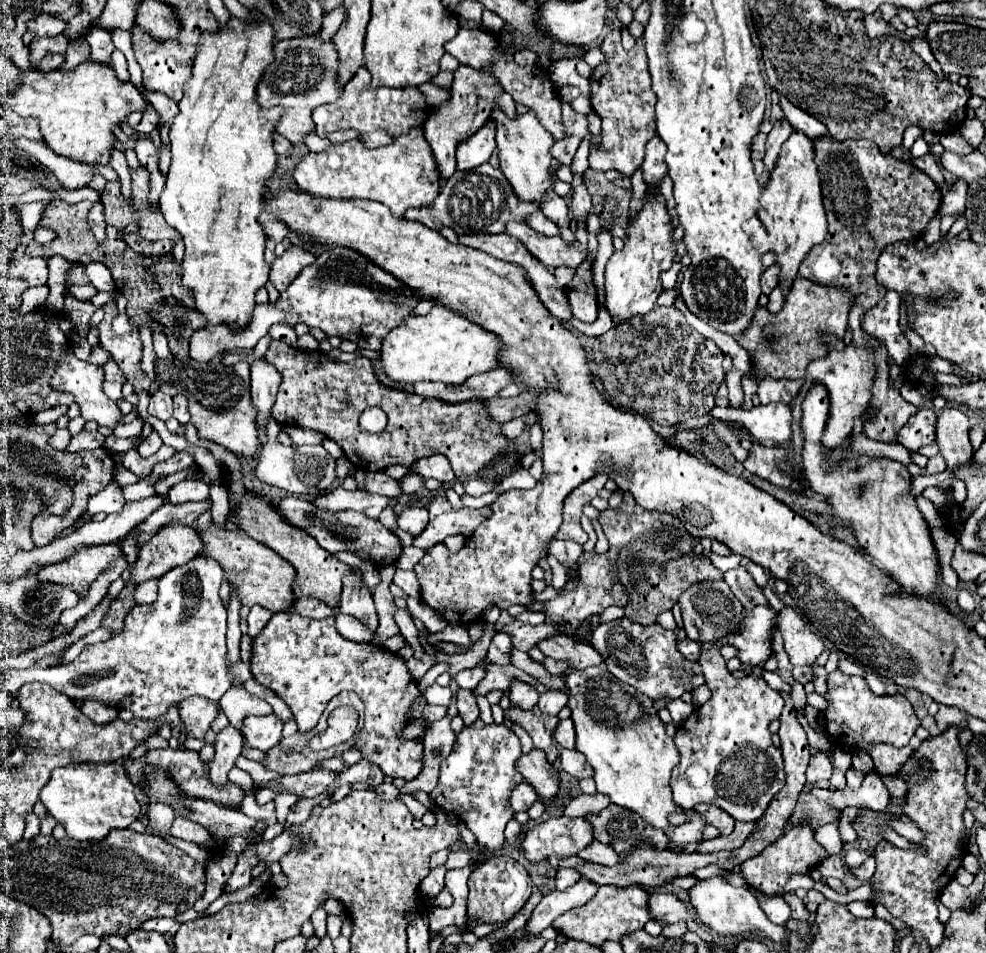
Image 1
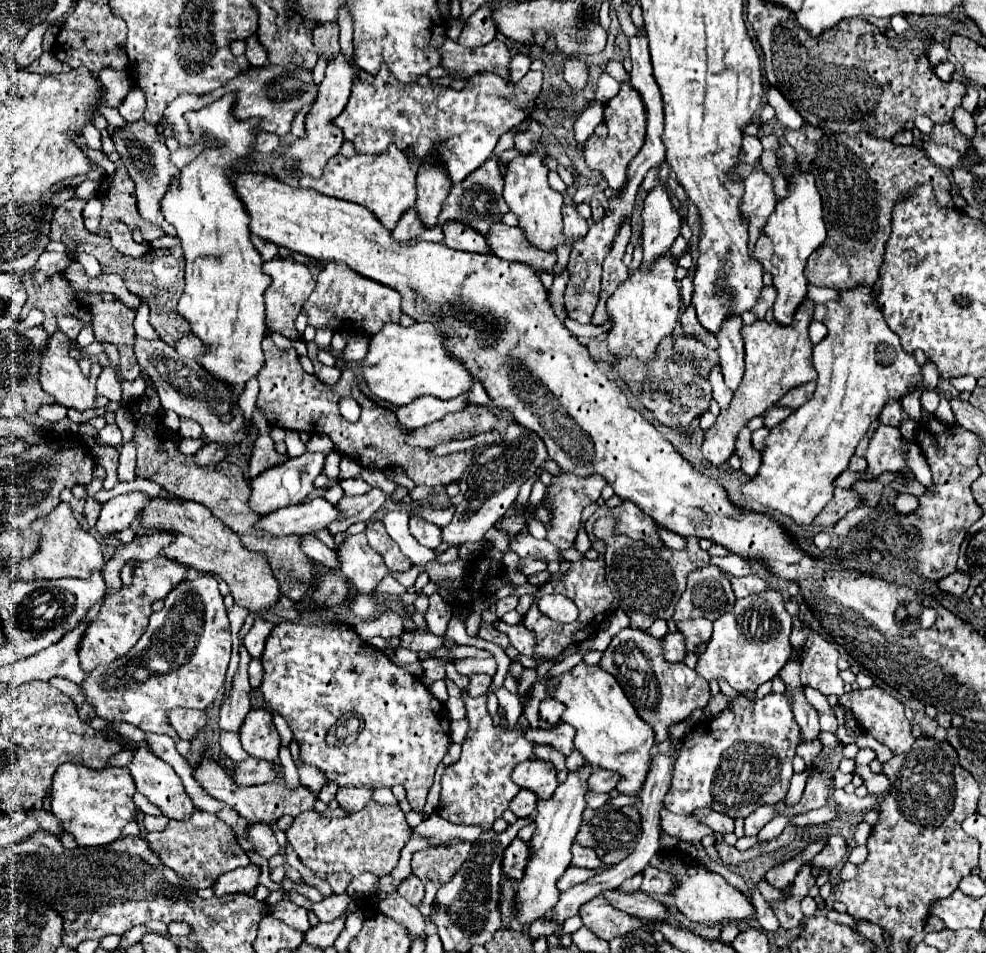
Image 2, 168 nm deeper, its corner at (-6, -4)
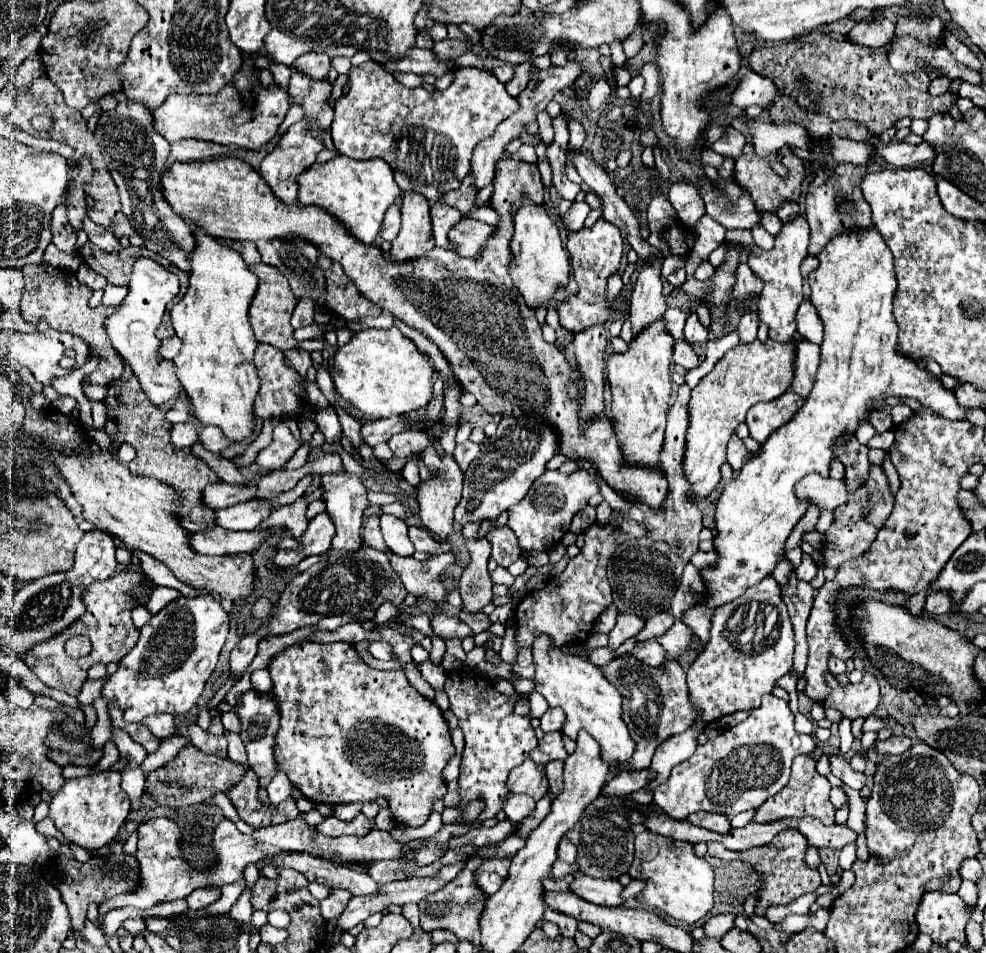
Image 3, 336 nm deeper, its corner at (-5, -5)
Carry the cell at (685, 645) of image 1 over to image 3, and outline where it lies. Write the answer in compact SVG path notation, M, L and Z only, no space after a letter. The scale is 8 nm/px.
M648 639L644 643L638 643L628 655L634 655L638 661L652 665L652 667L660 667L662 661L666 659L666 651L658 645L656 639Z

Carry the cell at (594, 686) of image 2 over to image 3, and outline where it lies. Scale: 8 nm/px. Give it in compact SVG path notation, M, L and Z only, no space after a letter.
M540 635L534 641L532 659L536 665L536 691L548 701L550 707L560 707L566 713L566 723L562 729L564 735L576 739L578 731L584 729L600 743L602 759L606 759L608 763L614 765L624 759L630 759L630 755L634 753L634 741L630 739L626 723L622 723L620 717L620 695L616 687L606 681L602 671L582 657L562 653L560 647L556 647L548 635Z

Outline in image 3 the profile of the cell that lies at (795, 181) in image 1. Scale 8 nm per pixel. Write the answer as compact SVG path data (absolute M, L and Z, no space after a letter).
M800 215L792 223L786 223L776 237L776 245L770 251L752 249L748 265L756 271L756 275L762 279L764 289L758 299L758 317L762 323L768 325L768 337L772 341L792 341L796 335L796 311L802 301L802 275L800 275L800 263L808 253L810 243L810 229L806 219Z

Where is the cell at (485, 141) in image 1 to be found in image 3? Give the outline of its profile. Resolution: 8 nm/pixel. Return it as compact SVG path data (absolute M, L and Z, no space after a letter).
M368 61L360 67L352 67L350 91L334 103L332 141L336 151L342 155L354 159L384 159L392 167L394 181L402 191L416 191L434 203L440 195L462 185L464 177L470 173L470 157L476 143L490 137L504 119L518 111L518 107L518 101L506 93L504 83L500 83L488 71L478 71L474 67L458 69L454 83L446 91L428 93L422 87L408 89L400 85L392 73L380 67L380 63Z

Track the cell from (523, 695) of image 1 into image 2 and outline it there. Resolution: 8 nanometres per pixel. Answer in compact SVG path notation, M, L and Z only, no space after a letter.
M529 698L527 702L525 702L525 706L523 708L523 715L529 722L530 726L533 726L534 728L539 727L539 706L539 700L535 698Z

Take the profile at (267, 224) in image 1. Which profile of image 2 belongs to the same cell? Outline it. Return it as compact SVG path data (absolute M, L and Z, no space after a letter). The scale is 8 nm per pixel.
M253 236L253 242L255 242L255 248L259 250L259 254L261 254L261 258L263 258L265 262L271 260L271 258L275 258L275 254L279 252L279 246L273 244L273 242L269 242L269 240L265 240L265 238Z

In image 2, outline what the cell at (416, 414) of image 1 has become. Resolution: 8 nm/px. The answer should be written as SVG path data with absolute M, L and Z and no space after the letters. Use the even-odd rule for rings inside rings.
M267 336L263 340L263 354L265 354L265 366L259 372L261 390L259 390L259 398L257 398L257 408L261 408L265 414L269 414L267 420L271 422L271 426L329 436L335 444L335 450L341 456L355 460L363 468L379 470L379 472L401 466L407 470L407 476L415 484L437 486L437 484L459 482L463 472L473 464L473 460L477 456L473 450L437 456L429 448L409 446L407 438L413 430L405 428L393 410L383 408L383 406L375 404L373 400L369 400L361 392L357 376L351 370L343 370L341 380L335 386L327 386L315 374L307 374L301 368L295 348L279 350L273 344L273 340ZM345 396L353 396L363 408L361 418L357 422L347 422L337 408L337 402Z

